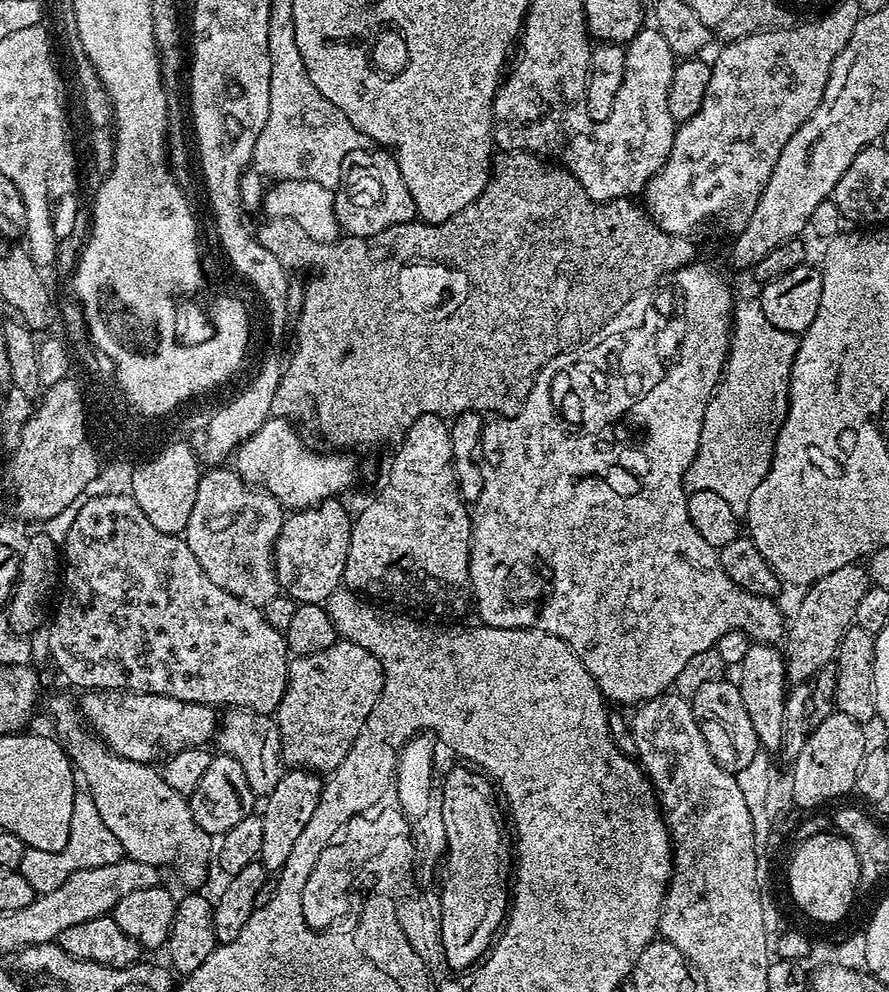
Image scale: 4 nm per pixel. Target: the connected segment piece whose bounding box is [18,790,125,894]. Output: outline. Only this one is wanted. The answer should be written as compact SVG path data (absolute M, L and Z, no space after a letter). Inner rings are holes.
M86 790L77 791L74 798L74 814L70 818L70 838L66 846L57 852L47 852L37 848L25 847L24 857L19 872L36 893L41 894L58 889L75 871L83 868L102 867L108 863L118 863L125 859L122 846L114 834L110 834L106 822L102 822L102 814L98 814L98 806L94 806L94 798Z

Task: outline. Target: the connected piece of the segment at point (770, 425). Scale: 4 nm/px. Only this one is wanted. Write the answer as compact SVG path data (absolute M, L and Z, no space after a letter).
M759 299L735 301L728 361L706 406L698 454L684 475L684 486L689 493L714 490L736 516L747 517L750 494L754 494L758 482L766 478L776 435L788 412L788 379L797 343L793 333L778 330L778 326L762 314Z

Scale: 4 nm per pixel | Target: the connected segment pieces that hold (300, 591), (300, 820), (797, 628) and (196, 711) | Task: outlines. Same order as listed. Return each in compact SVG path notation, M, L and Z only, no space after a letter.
M337 497L285 517L275 540L275 570L281 591L299 604L323 604L341 587L353 517Z
M292 768L280 777L278 786L263 801L262 809L262 850L259 863L268 869L269 873L279 873L282 866L286 866L286 858L290 855L294 842L302 834L306 822L314 815L318 807L318 798L322 780L317 773L306 768Z
M863 563L847 564L842 570L834 570L826 574L826 578L818 578L815 582L807 585L804 597L796 608L796 617L791 617L786 628L786 639L782 644L784 653L784 674L789 685L809 683L813 676L818 674L822 666L835 661L836 651L840 648L842 638L848 628L853 627L858 601L866 594L868 588L873 587L872 578L868 575L867 567Z
M88 690L83 696L82 712L95 735L115 755L139 764L160 762L187 748L207 745L207 740L218 732L218 712L211 704L182 702L178 698L127 690Z

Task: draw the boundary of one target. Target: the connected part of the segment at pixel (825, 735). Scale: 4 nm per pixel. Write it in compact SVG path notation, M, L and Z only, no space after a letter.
M834 711L832 715L808 733L805 745L792 766L792 800L800 808L816 810L827 800L836 800L855 789L858 778L858 766L862 766L864 753L870 747L870 741L864 737L865 729L854 718Z

